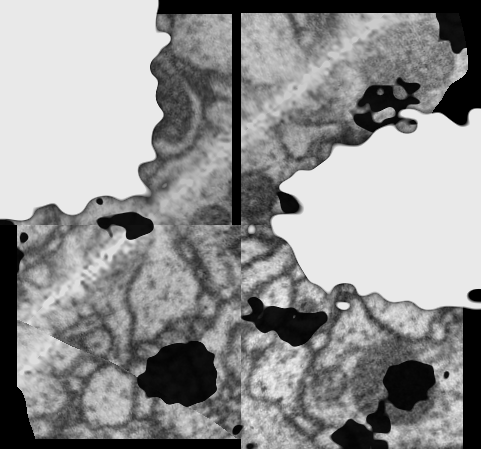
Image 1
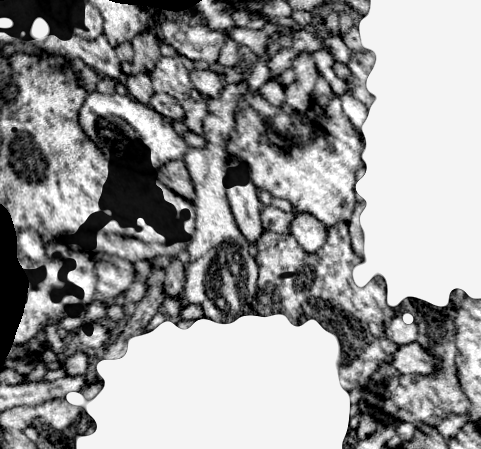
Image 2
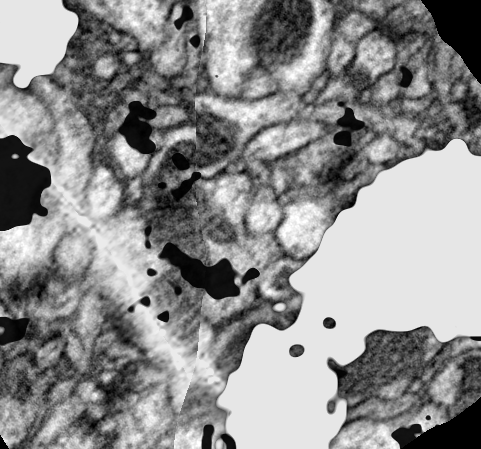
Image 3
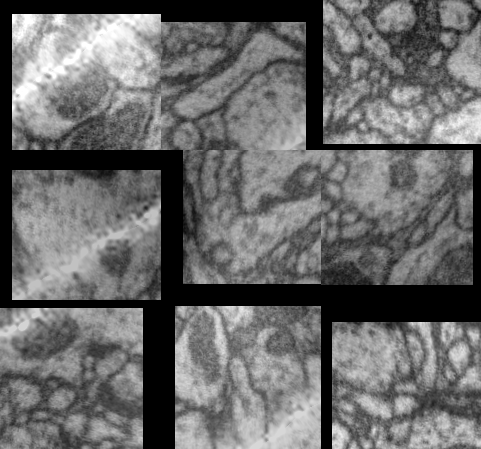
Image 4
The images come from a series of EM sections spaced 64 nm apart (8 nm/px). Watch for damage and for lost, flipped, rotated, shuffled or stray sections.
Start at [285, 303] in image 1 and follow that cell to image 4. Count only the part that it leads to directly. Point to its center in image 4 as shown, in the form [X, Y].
[454, 14]

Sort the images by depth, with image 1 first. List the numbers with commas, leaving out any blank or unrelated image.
1, 4, 2, 3

